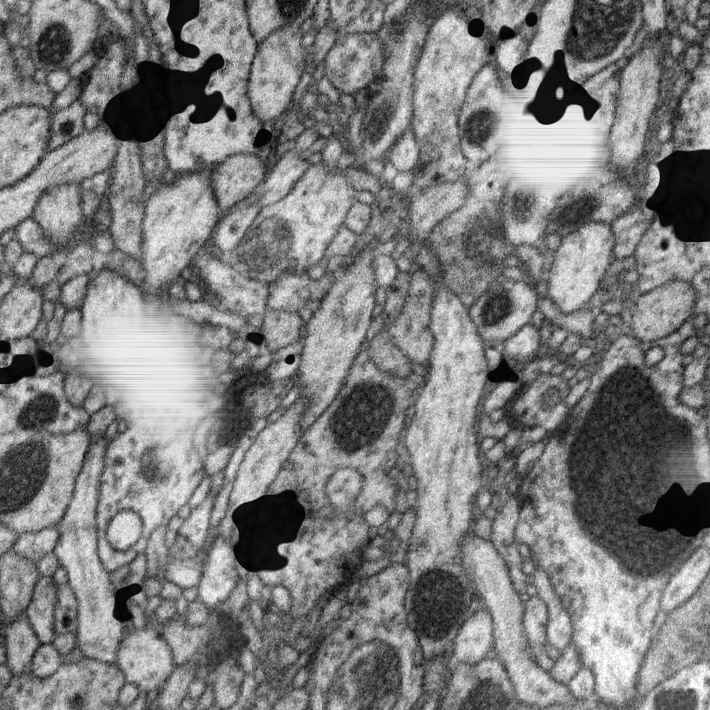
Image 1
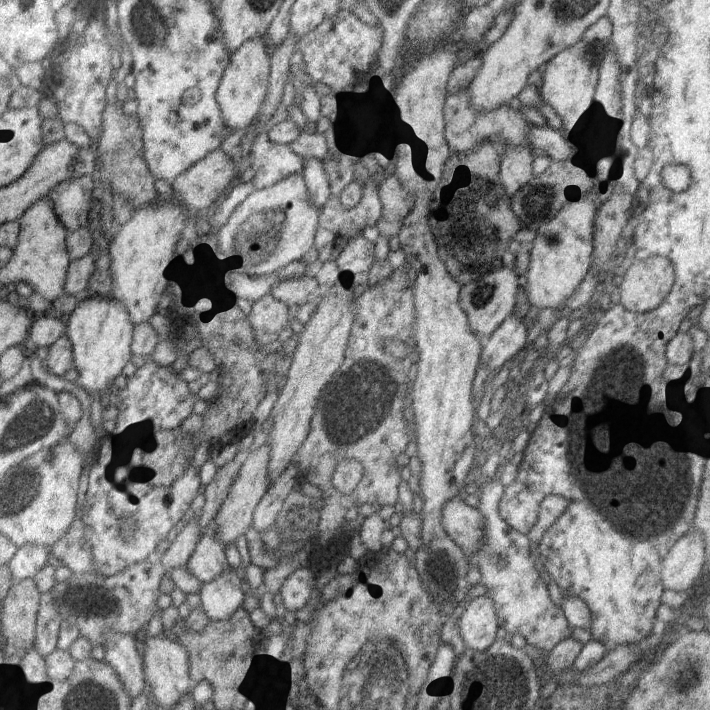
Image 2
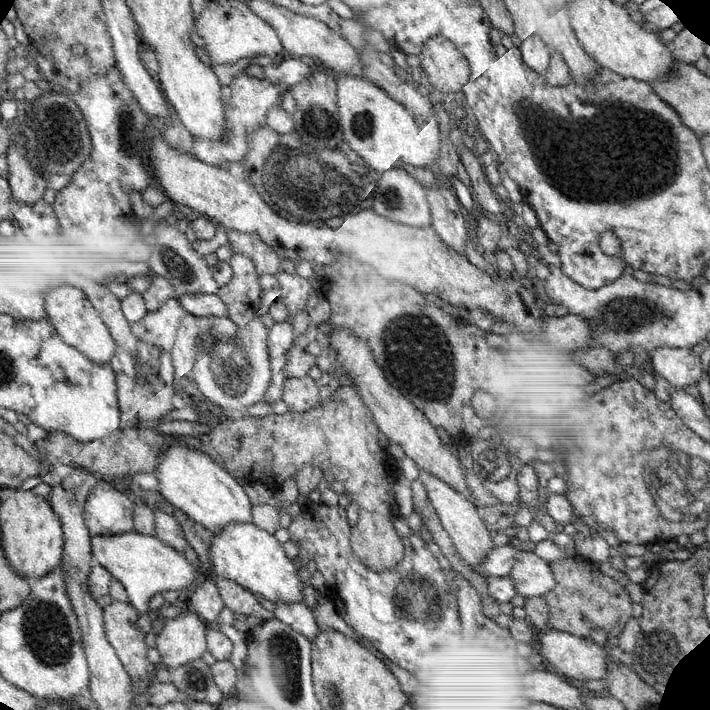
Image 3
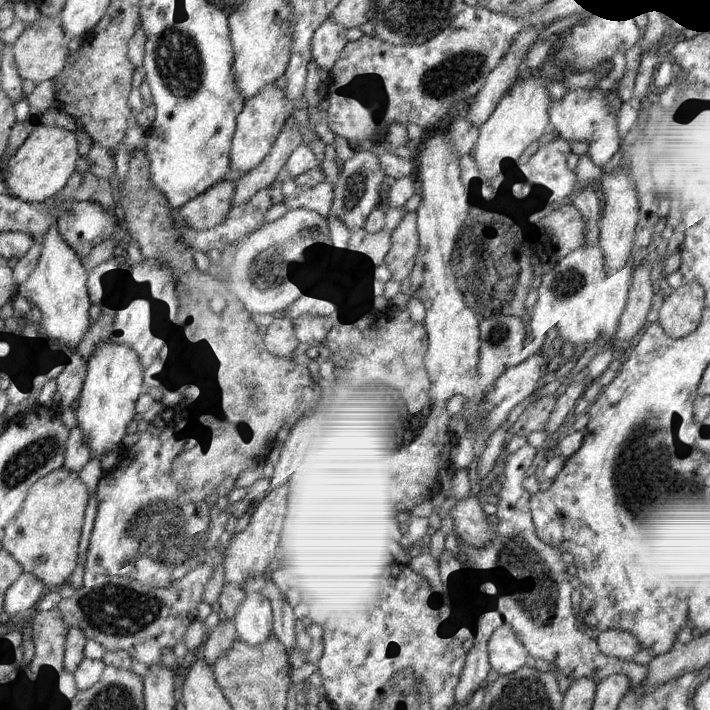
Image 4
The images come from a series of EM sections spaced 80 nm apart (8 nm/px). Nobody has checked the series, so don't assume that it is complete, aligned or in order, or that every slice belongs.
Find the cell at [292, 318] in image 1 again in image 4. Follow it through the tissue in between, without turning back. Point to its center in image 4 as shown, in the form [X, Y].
[280, 338]

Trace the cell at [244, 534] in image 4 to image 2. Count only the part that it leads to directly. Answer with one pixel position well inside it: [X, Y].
[235, 515]

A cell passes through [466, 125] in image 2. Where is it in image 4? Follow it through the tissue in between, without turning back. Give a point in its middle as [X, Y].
[546, 174]

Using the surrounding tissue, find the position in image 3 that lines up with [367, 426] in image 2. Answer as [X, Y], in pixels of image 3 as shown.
[448, 361]

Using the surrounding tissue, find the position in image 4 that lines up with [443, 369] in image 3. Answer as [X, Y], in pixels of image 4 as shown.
[393, 440]

